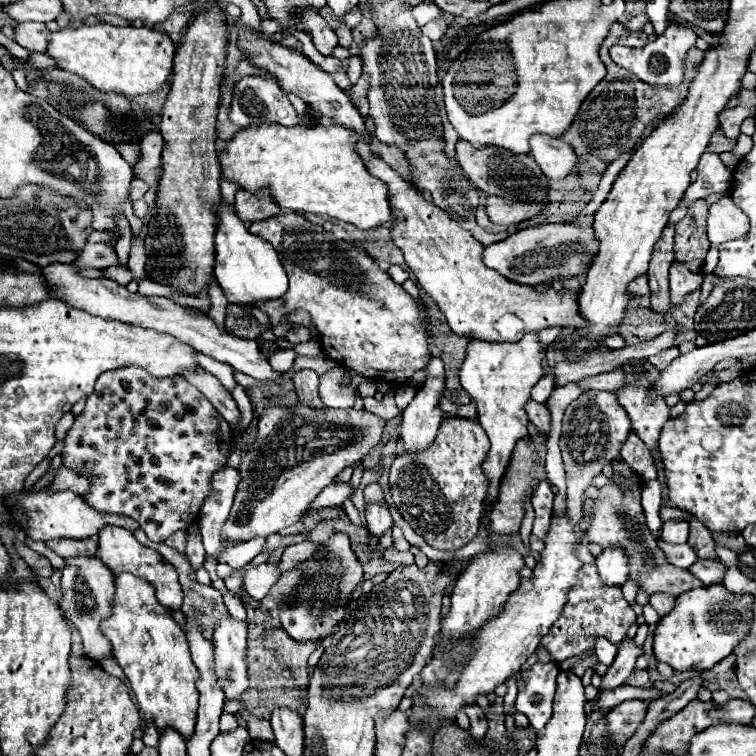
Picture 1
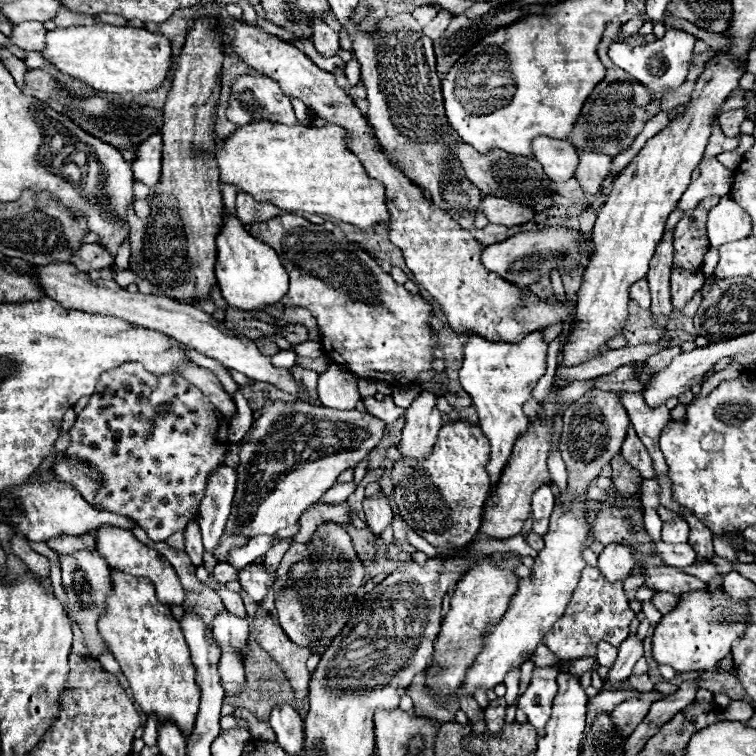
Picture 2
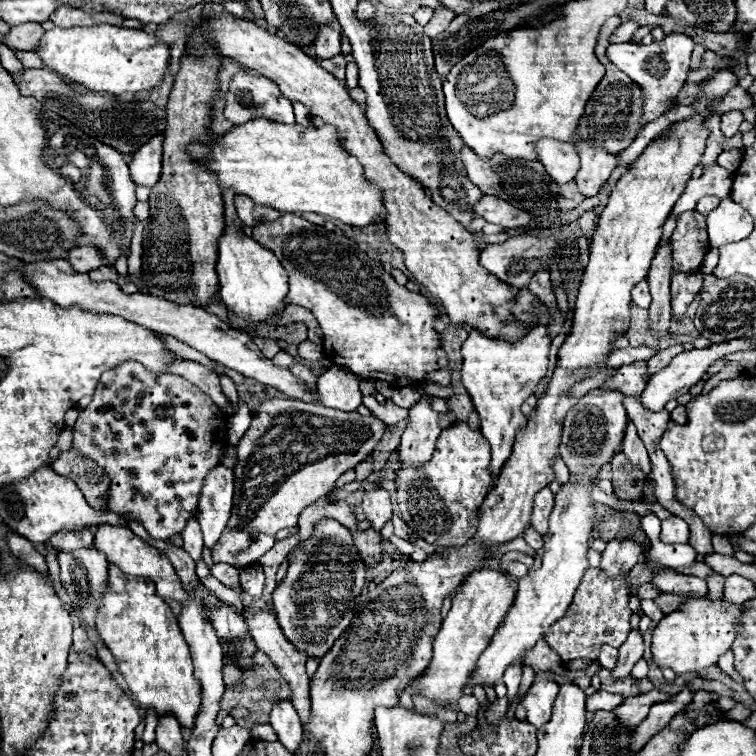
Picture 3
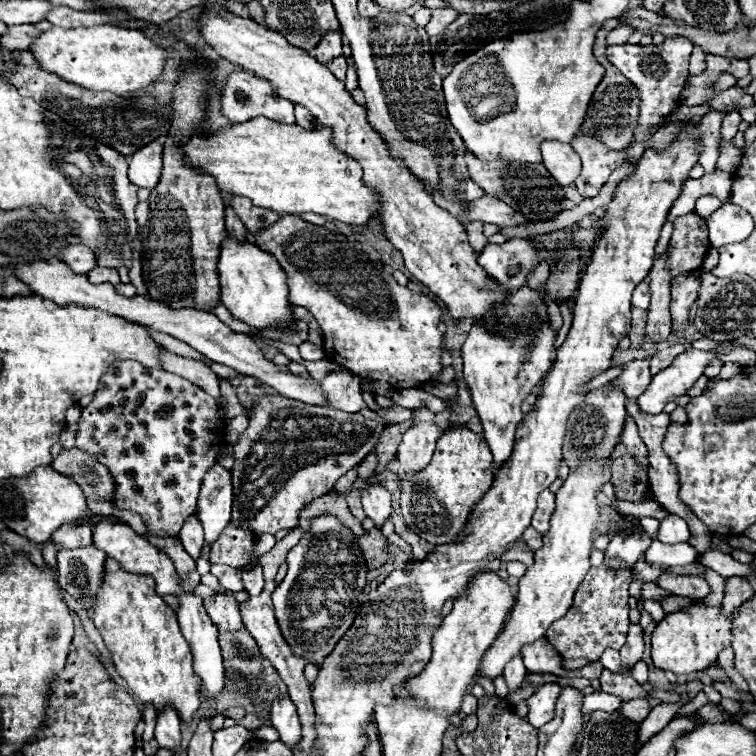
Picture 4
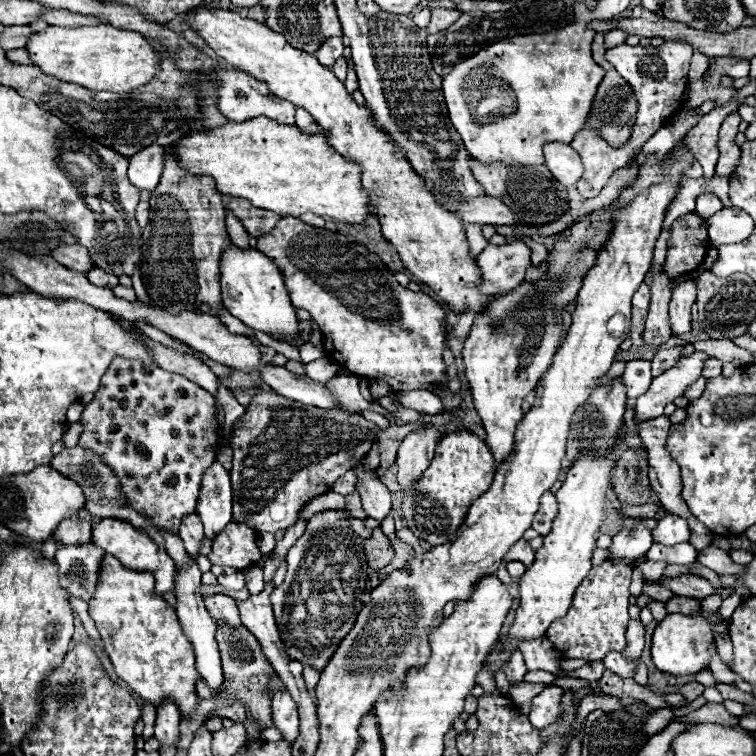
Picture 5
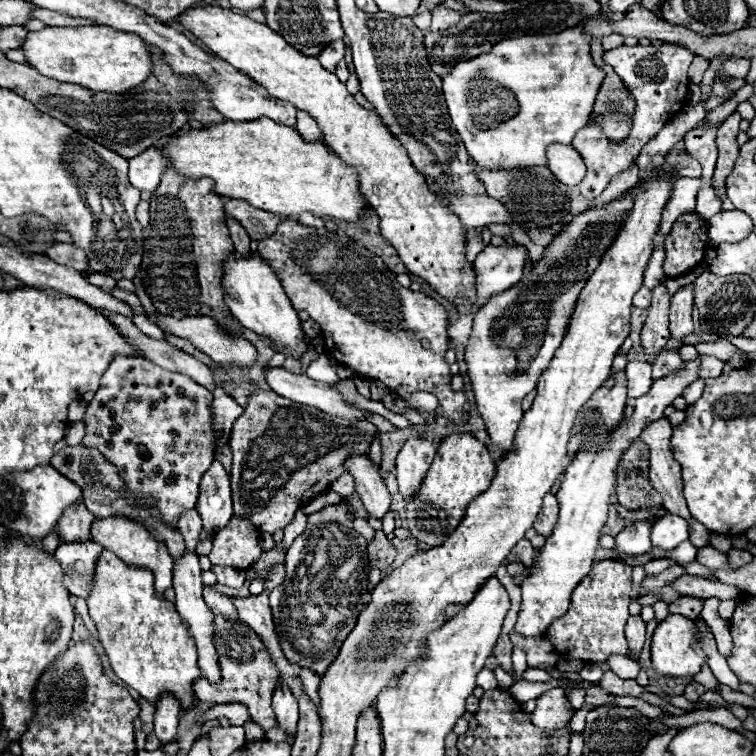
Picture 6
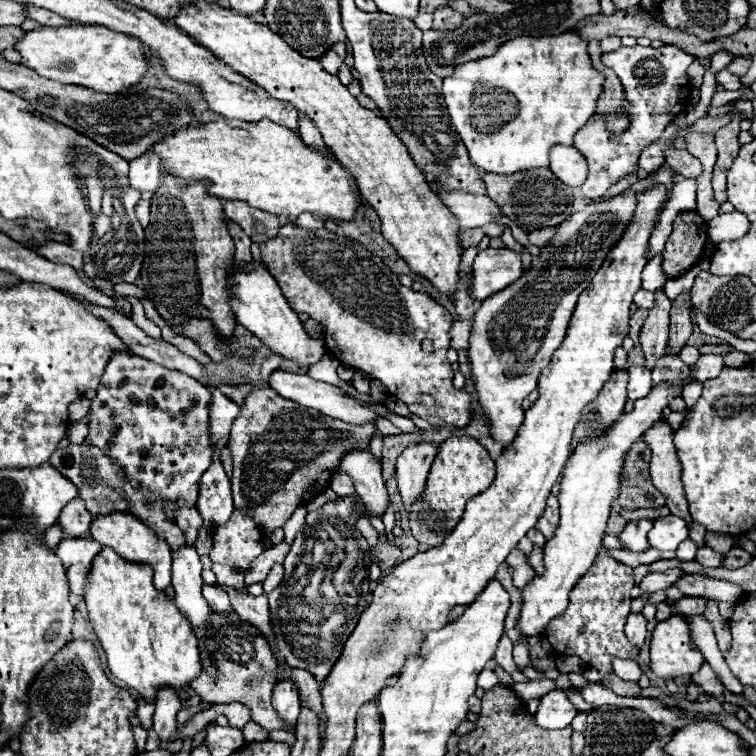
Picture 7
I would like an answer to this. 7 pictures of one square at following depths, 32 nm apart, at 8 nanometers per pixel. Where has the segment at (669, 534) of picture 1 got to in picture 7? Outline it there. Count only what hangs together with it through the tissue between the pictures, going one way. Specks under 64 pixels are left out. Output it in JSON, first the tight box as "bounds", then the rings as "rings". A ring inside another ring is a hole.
{"bounds":[648,516,688,550],"rings":[[[664,516],[654,520],[654,526],[648,534],[648,542],[658,550],[676,550],[680,542],[688,538],[688,526],[678,516]]]}

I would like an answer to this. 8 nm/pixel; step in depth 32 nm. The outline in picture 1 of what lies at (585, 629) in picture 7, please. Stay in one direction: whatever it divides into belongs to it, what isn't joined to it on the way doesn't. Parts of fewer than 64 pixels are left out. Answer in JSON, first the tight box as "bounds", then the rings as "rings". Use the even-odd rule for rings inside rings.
{"bounds":[542,564,636,662],"rings":[[[583,564],[578,571],[576,586],[580,586],[580,588],[570,590],[570,598],[566,602],[566,608],[562,610],[560,618],[550,628],[548,636],[542,638],[542,646],[556,662],[562,662],[562,660],[572,658],[576,654],[582,654],[586,650],[592,652],[596,636],[604,636],[610,642],[618,644],[626,636],[628,628],[636,622],[636,614],[630,608],[630,604],[624,600],[620,586],[614,586],[614,588],[606,586],[600,580],[595,565]]]}

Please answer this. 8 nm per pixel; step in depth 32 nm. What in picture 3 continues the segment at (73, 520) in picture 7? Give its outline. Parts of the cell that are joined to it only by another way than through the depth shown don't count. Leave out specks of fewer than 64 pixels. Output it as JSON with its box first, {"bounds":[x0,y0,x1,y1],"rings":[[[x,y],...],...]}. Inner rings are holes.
{"bounds":[48,530,94,552],"rings":[[[90,530],[82,532],[58,532],[50,538],[48,542],[54,550],[58,552],[68,552],[68,550],[78,550],[78,548],[94,548],[94,534]]]}

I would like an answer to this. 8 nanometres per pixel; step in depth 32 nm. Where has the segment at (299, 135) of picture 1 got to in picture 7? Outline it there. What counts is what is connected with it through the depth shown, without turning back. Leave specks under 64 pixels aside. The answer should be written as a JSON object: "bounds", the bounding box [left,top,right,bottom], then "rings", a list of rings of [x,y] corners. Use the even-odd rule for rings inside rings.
{"bounds":[150,118,362,220],"rings":[[[266,118],[250,124],[236,122],[236,128],[232,124],[226,124],[224,120],[202,124],[198,128],[186,126],[166,136],[150,150],[162,158],[162,172],[170,172],[186,180],[208,178],[212,182],[208,192],[216,194],[216,198],[242,200],[248,202],[252,208],[260,208],[276,216],[286,216],[288,220],[296,220],[302,212],[312,212],[314,216],[328,216],[336,220],[354,220],[354,214],[362,204],[360,196],[356,194],[356,178],[348,168],[344,168],[336,158],[328,158],[316,148],[306,146],[296,132],[288,130],[286,126],[278,126]]]}

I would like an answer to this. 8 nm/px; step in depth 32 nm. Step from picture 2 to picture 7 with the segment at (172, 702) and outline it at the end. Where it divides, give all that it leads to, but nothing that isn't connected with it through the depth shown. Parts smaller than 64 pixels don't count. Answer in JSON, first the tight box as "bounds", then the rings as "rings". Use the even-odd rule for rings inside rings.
{"bounds":[84,548,200,702],"rings":[[[102,548],[102,554],[98,554],[92,562],[86,586],[84,600],[88,616],[108,656],[112,674],[126,686],[154,702],[162,688],[172,688],[180,694],[182,688],[188,688],[192,678],[200,676],[198,642],[192,628],[176,604],[168,600],[164,592],[154,588],[150,566],[126,562],[110,548]]]}

